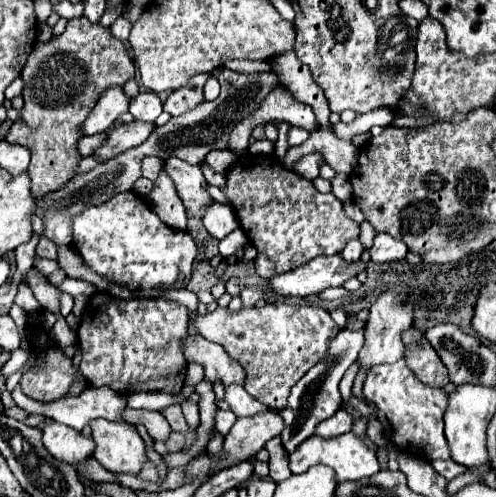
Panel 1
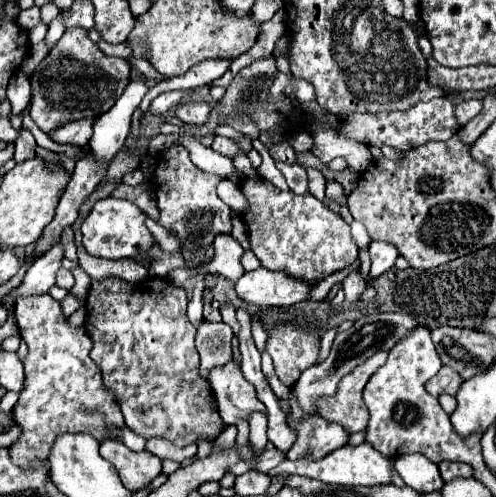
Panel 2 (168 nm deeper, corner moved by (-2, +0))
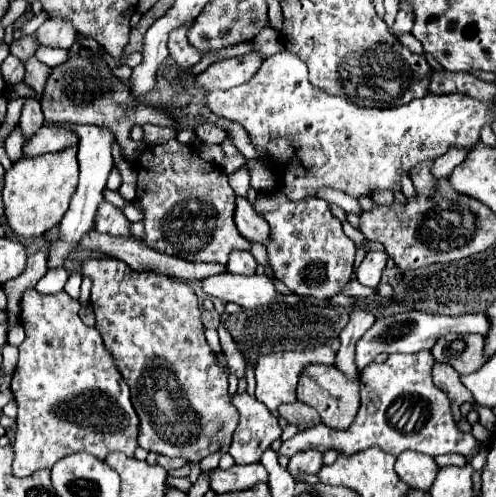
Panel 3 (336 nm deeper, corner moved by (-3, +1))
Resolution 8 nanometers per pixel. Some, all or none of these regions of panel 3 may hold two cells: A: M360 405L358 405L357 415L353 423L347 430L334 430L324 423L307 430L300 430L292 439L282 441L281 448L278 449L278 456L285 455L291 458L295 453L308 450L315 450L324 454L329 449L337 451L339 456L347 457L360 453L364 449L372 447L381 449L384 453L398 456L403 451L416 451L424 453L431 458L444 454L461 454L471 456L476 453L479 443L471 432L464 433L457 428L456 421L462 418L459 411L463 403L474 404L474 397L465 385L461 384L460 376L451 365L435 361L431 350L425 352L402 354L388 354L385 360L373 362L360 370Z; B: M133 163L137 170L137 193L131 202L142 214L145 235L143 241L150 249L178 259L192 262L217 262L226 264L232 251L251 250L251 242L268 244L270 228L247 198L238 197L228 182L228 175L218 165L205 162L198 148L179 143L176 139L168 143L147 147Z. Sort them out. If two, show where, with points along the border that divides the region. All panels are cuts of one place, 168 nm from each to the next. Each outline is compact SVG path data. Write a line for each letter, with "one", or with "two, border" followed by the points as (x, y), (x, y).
A: two, border (434, 360), (430, 369), (432, 382), (450, 399), (451, 413), (456, 420)
B: two, border (237, 195), (233, 214), (234, 223), (236, 229), (250, 242)

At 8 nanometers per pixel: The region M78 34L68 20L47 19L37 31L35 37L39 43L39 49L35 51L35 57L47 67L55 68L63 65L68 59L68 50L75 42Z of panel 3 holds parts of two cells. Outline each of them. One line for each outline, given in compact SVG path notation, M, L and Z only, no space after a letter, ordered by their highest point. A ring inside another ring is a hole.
M47 19L37 31L35 37L39 47L69 50L78 34L68 20Z
M44 46L38 47L35 51L35 57L41 63L45 64L47 67L55 68L58 65L63 65L68 59L68 50L58 49L58 48L46 48Z

